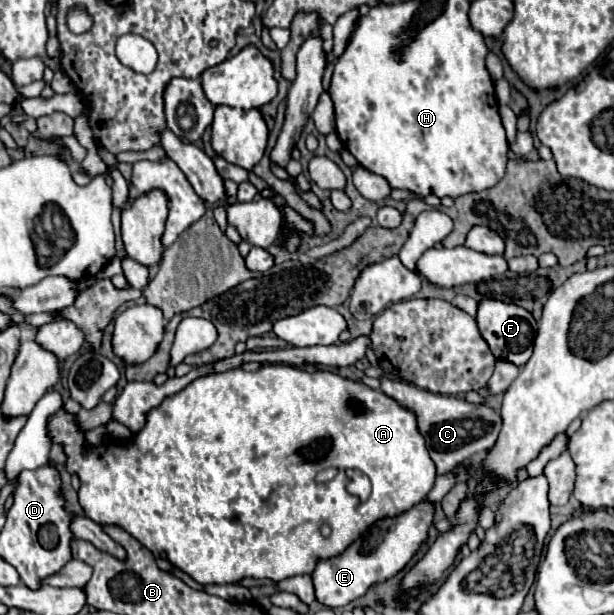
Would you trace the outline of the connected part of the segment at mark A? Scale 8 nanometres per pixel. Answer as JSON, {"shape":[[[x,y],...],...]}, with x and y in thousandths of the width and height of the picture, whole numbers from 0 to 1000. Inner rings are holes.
{"shape":[[[428,592],[415,605],[399,605],[393,598],[379,598],[376,605],[353,605],[344,611],[324,611],[324,618],[314,618],[288,637],[285,644],[272,644],[259,660],[252,660],[239,673],[236,693],[210,715],[207,725],[197,725],[204,719],[197,715],[174,715],[161,725],[142,725],[138,728],[138,702],[132,699],[132,683],[125,673],[109,670],[99,663],[90,676],[80,683],[80,709],[86,722],[96,722],[109,741],[106,761],[112,771],[125,771],[132,780],[129,793],[129,820],[138,829],[138,836],[155,846],[161,855],[194,855],[204,865],[210,865],[217,875],[223,875],[239,894],[256,901],[256,894],[265,894],[272,901],[272,911],[292,924],[295,930],[308,933],[324,950],[379,950],[396,940],[441,940],[441,943],[464,943],[484,933],[507,933],[513,924],[513,914],[520,907],[539,907],[555,901],[578,875],[585,875],[588,865],[594,865],[607,849],[627,839],[647,839],[679,816],[686,816],[695,800],[702,800],[712,761],[695,735],[695,722],[689,706],[679,693],[679,676],[656,663],[647,650],[637,650],[637,644],[624,641],[621,634],[607,634],[594,628],[591,621],[578,621],[568,615],[559,615],[542,605],[516,602],[516,605],[497,605],[480,595],[467,592]],[[578,761],[601,774],[607,787],[604,810],[598,816],[585,816],[568,800],[562,800],[562,764]],[[523,852],[539,855],[539,872],[529,875],[523,868]]]}

